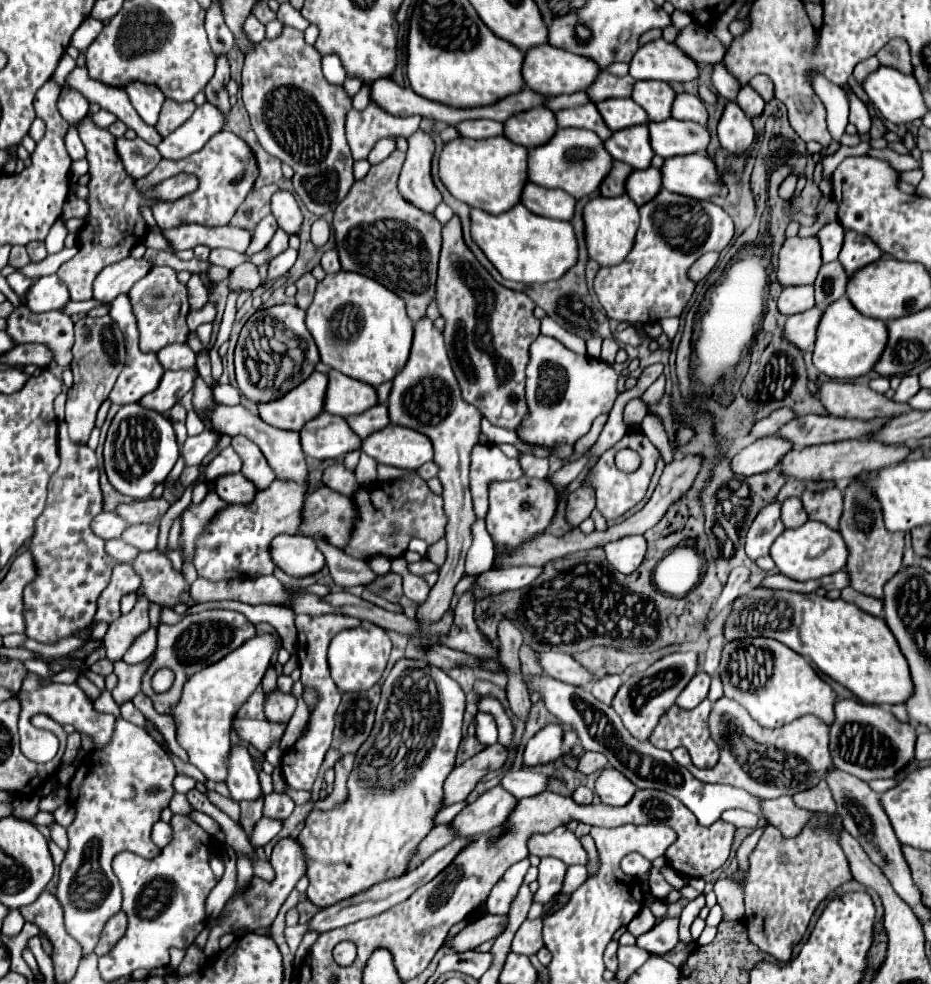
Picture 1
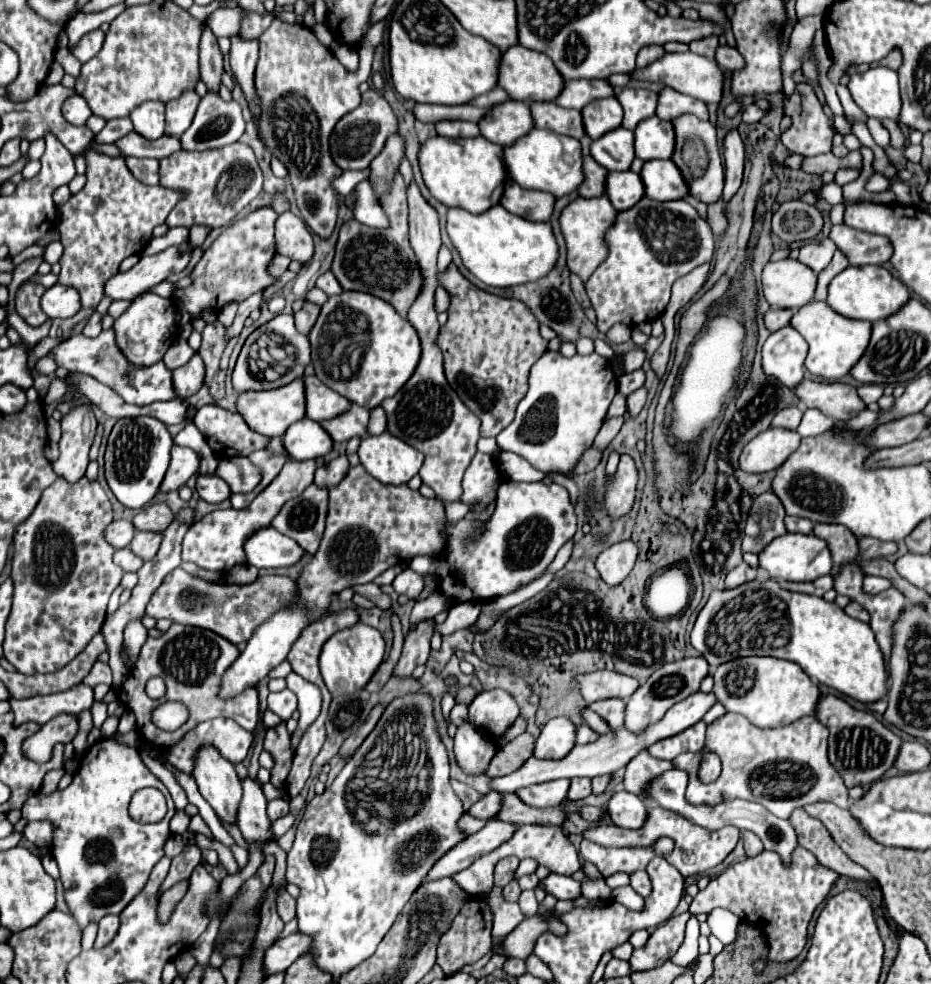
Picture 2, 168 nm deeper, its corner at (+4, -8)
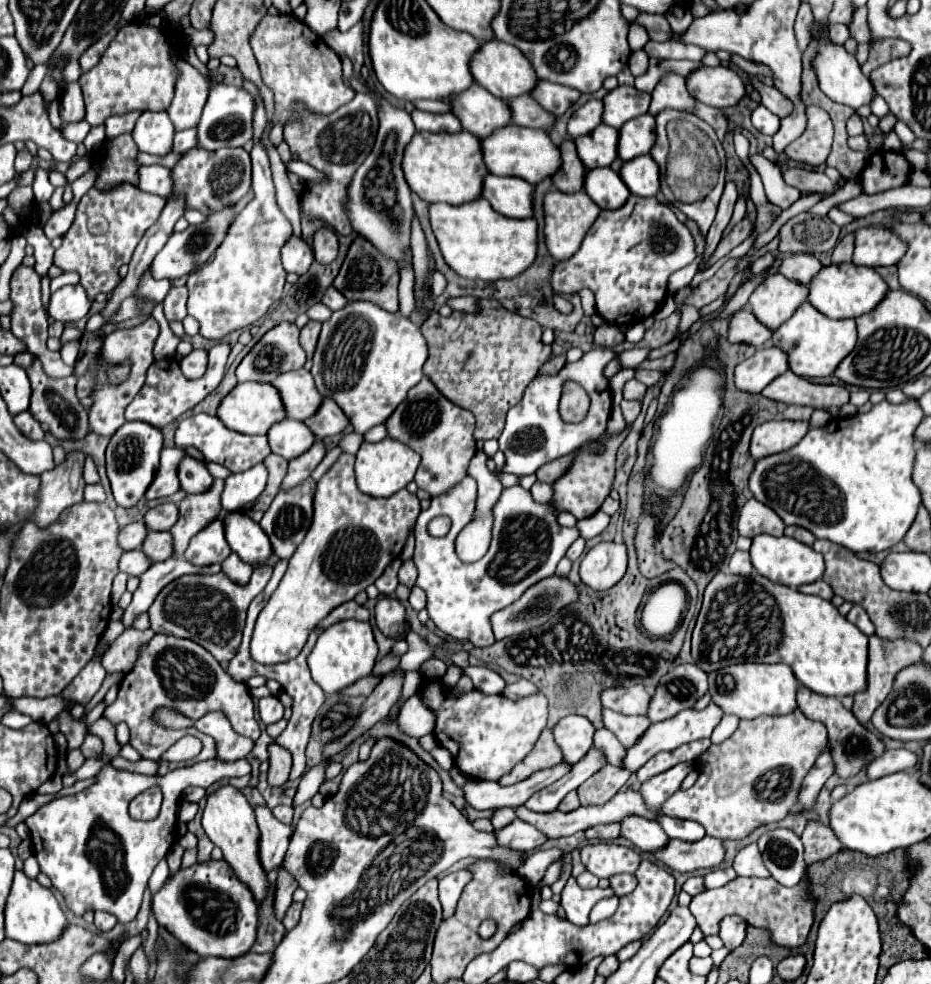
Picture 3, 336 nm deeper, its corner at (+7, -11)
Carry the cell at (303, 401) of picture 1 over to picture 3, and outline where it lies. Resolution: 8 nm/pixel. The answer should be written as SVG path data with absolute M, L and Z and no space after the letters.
M245 381L237 383L229 395L221 401L217 409L217 417L227 429L233 429L237 433L251 433L251 435L265 435L269 427L281 419L285 419L283 403L279 399L279 391L271 387L269 383L259 383L259 381Z

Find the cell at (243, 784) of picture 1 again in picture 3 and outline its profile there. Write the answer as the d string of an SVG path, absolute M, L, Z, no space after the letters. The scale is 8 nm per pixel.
M255 807L257 825L261 831L259 839L259 857L263 861L265 871L273 871L283 867L285 853L289 847L289 837L293 833L293 825L283 825L277 821L267 807Z

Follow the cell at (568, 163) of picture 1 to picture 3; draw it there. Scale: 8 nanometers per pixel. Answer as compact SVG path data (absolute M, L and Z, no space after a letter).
M509 123L493 131L489 137L481 139L481 151L489 173L515 175L515 177L527 179L533 185L559 169L559 149L557 145L551 143L547 133L541 129L527 129L527 127Z

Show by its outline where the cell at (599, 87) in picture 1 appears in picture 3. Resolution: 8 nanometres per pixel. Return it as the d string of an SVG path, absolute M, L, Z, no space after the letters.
M537 81L537 85L533 87L533 91L529 93L545 111L553 113L553 115L561 115L569 109L571 103L575 103L581 93L571 89L571 87L559 87L555 83L547 83L547 81Z

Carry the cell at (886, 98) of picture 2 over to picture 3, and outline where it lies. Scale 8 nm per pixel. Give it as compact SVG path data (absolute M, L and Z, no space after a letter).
M813 21L813 25L811 25L811 39L819 41L819 49L817 49L817 55L811 61L811 67L817 75L821 91L831 101L841 103L841 105L849 105L851 109L859 109L865 103L869 105L873 95L875 95L869 79L861 73L857 59L851 53L847 53L843 45L837 45L829 37L825 37L825 27L827 27L827 21Z

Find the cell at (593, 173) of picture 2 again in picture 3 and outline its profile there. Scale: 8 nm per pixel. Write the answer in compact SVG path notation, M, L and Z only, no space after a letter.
M563 141L559 145L559 151L561 151L561 169L551 175L553 185L557 189L561 189L563 193L581 191L585 169L583 169L583 163L577 157L573 141Z

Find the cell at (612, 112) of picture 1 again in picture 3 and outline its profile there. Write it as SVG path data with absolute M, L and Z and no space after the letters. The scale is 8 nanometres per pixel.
M589 99L585 105L573 111L567 123L567 133L575 139L579 135L587 135L587 131L595 129L601 123L601 113L603 113L603 103L599 99Z

